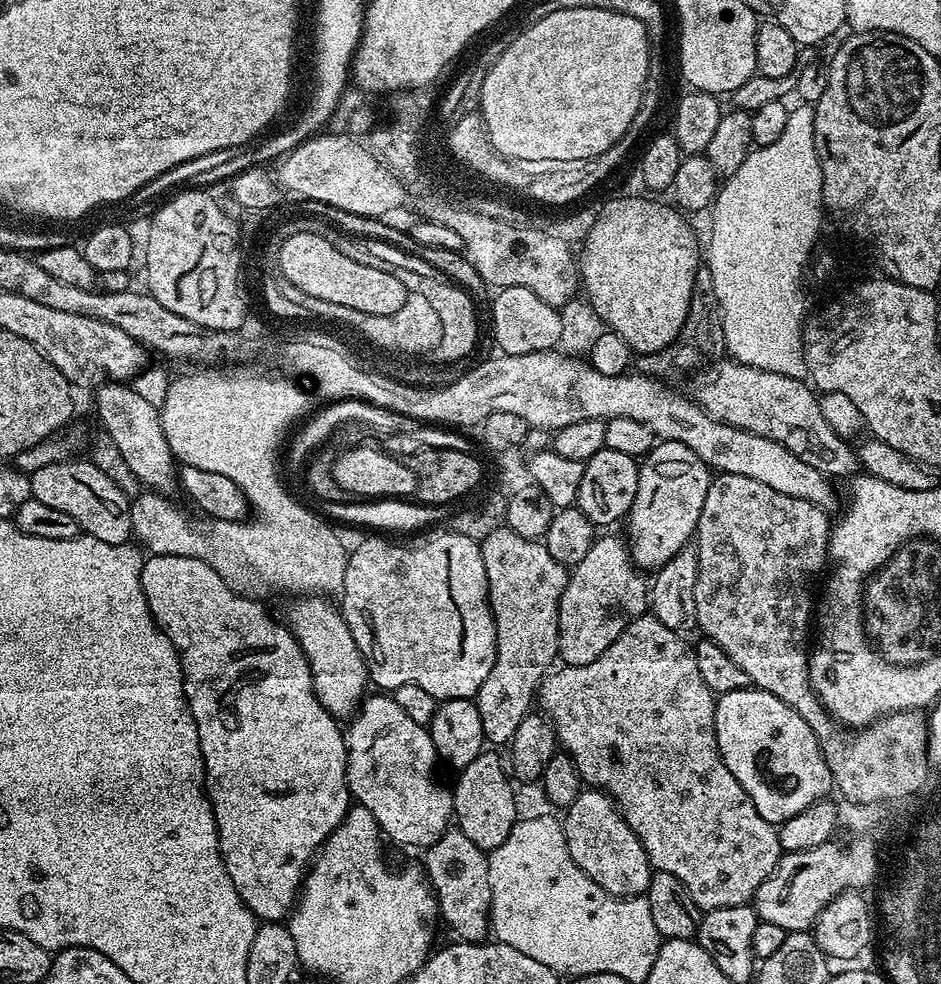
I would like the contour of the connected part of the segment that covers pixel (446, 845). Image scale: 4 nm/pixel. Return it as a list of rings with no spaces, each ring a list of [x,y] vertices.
[[[449,827],[429,848],[423,849],[422,867],[433,892],[441,921],[448,923],[457,941],[479,944],[489,935],[492,919],[492,891],[490,890],[490,866],[488,852],[474,846],[458,827]]]

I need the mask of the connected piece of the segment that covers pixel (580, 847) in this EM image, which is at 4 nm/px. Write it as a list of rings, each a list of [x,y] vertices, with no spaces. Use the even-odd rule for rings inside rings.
[[[581,790],[578,798],[563,813],[562,823],[566,846],[570,850],[570,858],[574,858],[576,865],[602,890],[612,896],[645,895],[650,886],[650,878],[654,871],[652,863],[648,861],[646,850],[630,830],[620,813],[615,800],[606,792],[599,790]]]

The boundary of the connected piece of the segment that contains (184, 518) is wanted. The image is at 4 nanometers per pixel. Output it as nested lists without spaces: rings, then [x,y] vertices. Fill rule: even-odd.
[[[196,372],[193,376],[180,376],[177,380],[175,377],[169,383],[166,402],[159,405],[159,409],[160,425],[173,456],[180,464],[198,466],[198,470],[229,473],[248,500],[252,517],[243,520],[195,520],[178,505],[171,504],[167,495],[151,490],[141,491],[141,496],[131,501],[132,535],[145,553],[198,558],[237,590],[252,590],[248,588],[255,584],[281,588],[284,592],[300,592],[296,594],[336,594],[343,589],[349,549],[344,548],[331,523],[325,522],[315,511],[312,513],[310,509],[303,508],[280,481],[282,472],[278,461],[282,449],[293,429],[310,412],[307,394],[296,385],[299,383],[295,379],[287,379],[283,380],[280,376],[223,376],[220,372]]]

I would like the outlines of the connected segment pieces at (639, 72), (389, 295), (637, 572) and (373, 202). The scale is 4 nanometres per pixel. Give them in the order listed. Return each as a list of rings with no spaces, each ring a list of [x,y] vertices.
[[[563,8],[554,14],[546,14],[536,18],[536,21],[524,28],[517,38],[501,56],[497,56],[493,68],[486,74],[484,85],[481,88],[479,113],[483,116],[487,138],[495,152],[513,152],[526,154],[530,160],[574,160],[592,159],[603,151],[609,150],[626,134],[628,127],[634,122],[640,103],[643,100],[643,84],[646,82],[647,72],[650,69],[648,60],[648,27],[638,18],[630,18],[621,12],[598,10],[597,8]]]
[[[294,234],[281,244],[279,268],[299,290],[324,302],[337,303],[350,310],[371,316],[390,316],[402,310],[409,290],[386,269],[375,269],[354,262],[334,250],[330,243],[315,234]]]
[[[601,535],[586,558],[571,569],[558,606],[559,659],[567,666],[586,666],[598,658],[640,616],[649,611],[649,577],[632,561],[623,539]]]
[[[324,135],[310,136],[294,151],[279,157],[274,179],[281,193],[293,192],[301,201],[310,200],[320,206],[329,204],[340,214],[349,212],[384,218],[389,215],[387,212],[403,206],[405,185],[380,156],[378,158],[362,145],[355,144],[351,135]]]

